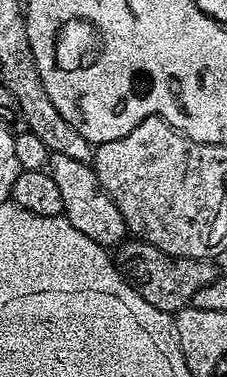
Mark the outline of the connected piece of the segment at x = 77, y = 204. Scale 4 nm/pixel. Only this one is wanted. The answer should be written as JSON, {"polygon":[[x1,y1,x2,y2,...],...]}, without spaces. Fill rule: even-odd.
{"polygon":[[57,153,51,154,47,159,49,161,46,171,52,176,58,192,62,195,63,216,67,217,69,223,78,227,78,231,82,231,86,239,94,239,94,243,105,247,115,247,125,240,128,228,122,219,122,211,114,207,114,203,100,188,91,164]]}

